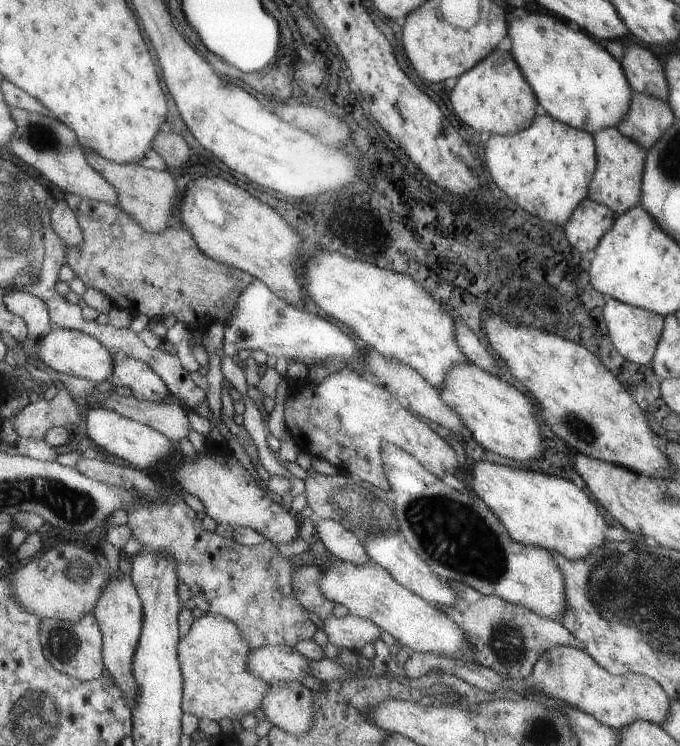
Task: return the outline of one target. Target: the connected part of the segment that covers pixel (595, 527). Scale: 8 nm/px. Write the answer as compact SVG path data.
M489 461L476 462L472 470L471 492L486 501L505 524L509 535L519 543L578 560L606 542L602 534L608 526L606 518L600 516L598 506L576 484L566 479Z

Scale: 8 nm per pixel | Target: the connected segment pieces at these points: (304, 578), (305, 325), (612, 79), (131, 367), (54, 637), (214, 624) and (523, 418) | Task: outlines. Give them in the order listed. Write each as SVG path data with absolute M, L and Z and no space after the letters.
M315 563L298 567L293 574L293 591L298 602L322 618L332 615L334 603L325 598L317 587L321 568Z
M254 279L250 286L246 287L242 294L237 298L237 303L233 311L229 314L228 320L225 322L224 338L222 350L230 357L236 357L237 352L242 349L262 350L267 356L275 356L277 359L284 356L288 360L297 362L307 362L311 365L320 362L329 362L333 358L340 358L348 361L354 359L354 354L358 352L356 342L342 330L338 330L336 324L326 322L316 318L316 314L310 314L304 308L292 304L290 301L285 301L264 281Z
M530 10L528 14L510 22L509 35L514 42L512 54L532 88L538 88L538 100L542 100L544 112L564 124L592 134L605 127L616 127L625 120L634 100L634 90L625 69L598 42L594 42L590 36L586 38L586 32L572 30L568 22L550 12L536 11L534 14Z
M125 352L114 353L113 374L109 381L114 386L126 386L138 400L168 402L172 399L169 387L144 361L128 356Z
M92 613L85 614L77 621L45 618L41 635L46 656L60 672L83 681L94 680L104 672L104 633L101 631L100 622Z
M206 613L201 618L195 620L187 632L177 644L177 653L180 657L182 672L186 679L186 694L183 700L183 707L187 713L198 717L216 720L217 722L231 722L235 718L241 720L244 714L254 712L261 708L262 699L269 691L270 683L261 678L255 677L246 666L249 652L252 648L248 641L242 636L241 629L231 620L222 615Z
M472 362L458 363L445 376L443 387L438 388L438 392L442 400L465 421L467 437L474 446L478 446L477 450L492 450L518 462L538 458L544 452L540 426L534 418L534 404L514 386L486 369L482 370Z

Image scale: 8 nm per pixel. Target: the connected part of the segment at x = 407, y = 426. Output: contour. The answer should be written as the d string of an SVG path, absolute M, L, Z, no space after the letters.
M344 367L340 372L332 371L320 383L315 383L310 378L302 380L289 380L288 392L285 396L285 422L293 441L301 451L314 457L322 457L330 464L336 466L340 472L347 472L363 481L390 491L389 479L385 476L384 464L381 459L381 446L384 443L392 443L403 448L412 456L417 457L426 468L430 469L436 476L453 474L456 470L456 450L448 446L436 431L426 422L418 420L414 414L410 414L406 408L400 406L400 402L390 394L390 391L382 385L370 384L368 379L364 380L354 370Z

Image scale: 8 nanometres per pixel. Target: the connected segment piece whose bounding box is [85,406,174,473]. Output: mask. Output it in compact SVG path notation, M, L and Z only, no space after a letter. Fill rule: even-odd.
M91 407L85 420L87 423L87 437L94 440L100 450L115 454L122 460L130 462L134 468L148 473L151 467L158 462L168 460L174 447L172 440L158 432L157 429L127 419L125 416L120 416L120 413L106 407Z

